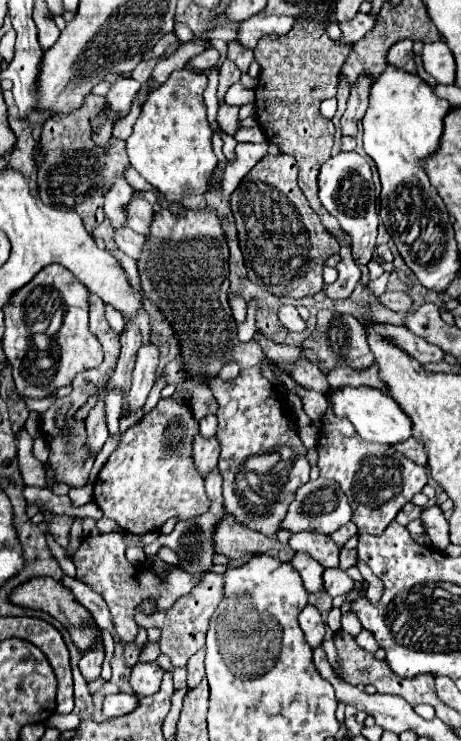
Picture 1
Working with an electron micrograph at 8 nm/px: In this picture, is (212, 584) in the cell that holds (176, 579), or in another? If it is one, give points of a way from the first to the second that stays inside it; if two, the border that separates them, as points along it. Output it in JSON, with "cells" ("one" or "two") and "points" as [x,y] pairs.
{"cells":"two","points":[[155,611],[168,611],[182,596],[192,592],[207,573],[215,572],[223,575]]}

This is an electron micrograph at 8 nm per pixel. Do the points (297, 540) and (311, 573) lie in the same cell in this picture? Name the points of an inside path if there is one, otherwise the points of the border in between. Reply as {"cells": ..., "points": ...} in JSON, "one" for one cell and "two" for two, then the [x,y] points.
{"cells":"two","points":[[295,551],[307,553],[325,569]]}

